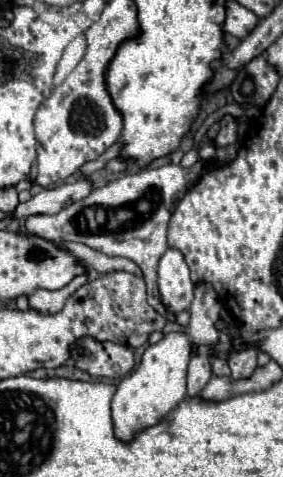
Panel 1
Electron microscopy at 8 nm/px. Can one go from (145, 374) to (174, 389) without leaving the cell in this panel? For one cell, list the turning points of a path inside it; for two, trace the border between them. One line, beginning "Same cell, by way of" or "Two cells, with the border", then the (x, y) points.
Same cell, by way of (158, 380)

